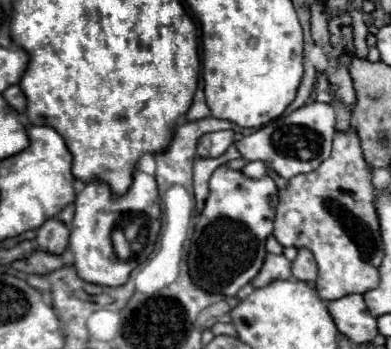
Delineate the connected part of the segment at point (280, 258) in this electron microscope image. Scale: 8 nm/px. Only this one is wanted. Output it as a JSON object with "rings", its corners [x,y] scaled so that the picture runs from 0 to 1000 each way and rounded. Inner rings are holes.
{"rings":[[[685,725],[665,782],[645,799],[645,817],[650,822],[675,822],[696,799],[742,799],[742,794],[747,794],[747,782],[742,782],[742,748],[726,731],[696,731],[696,725]]]}

